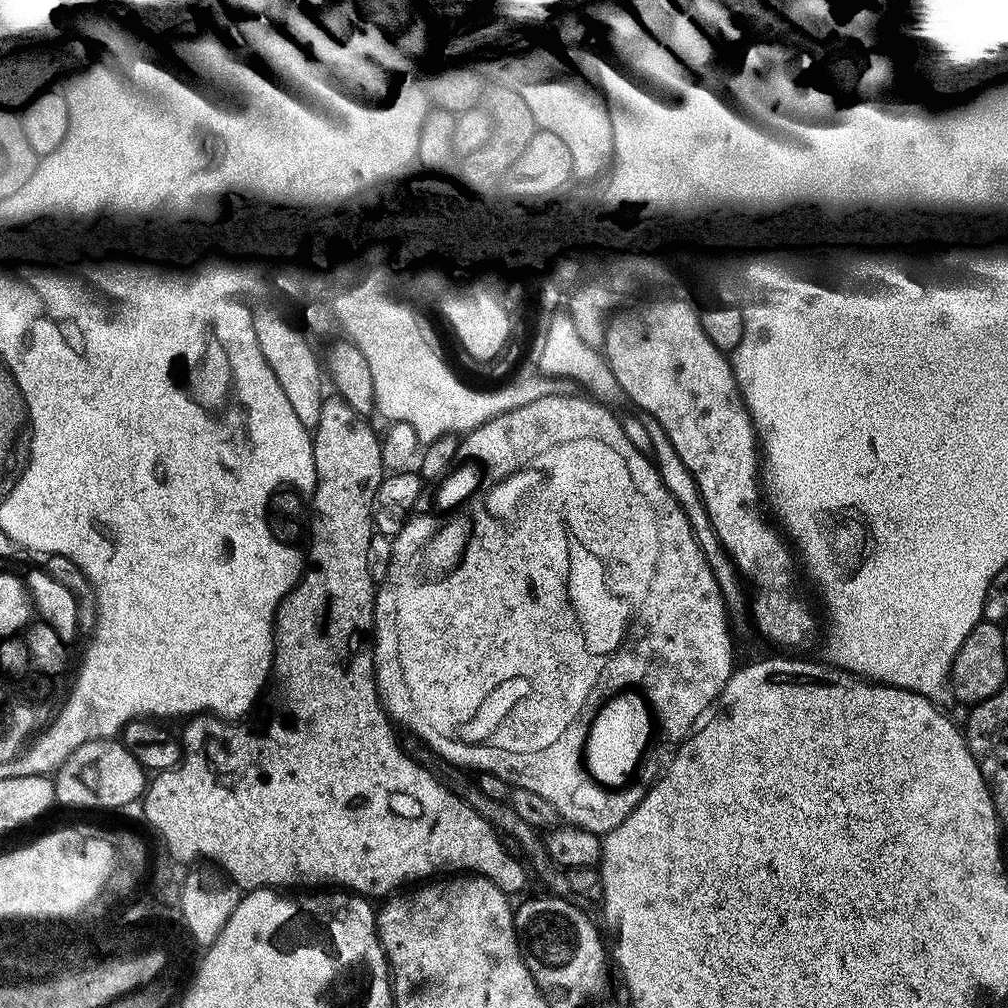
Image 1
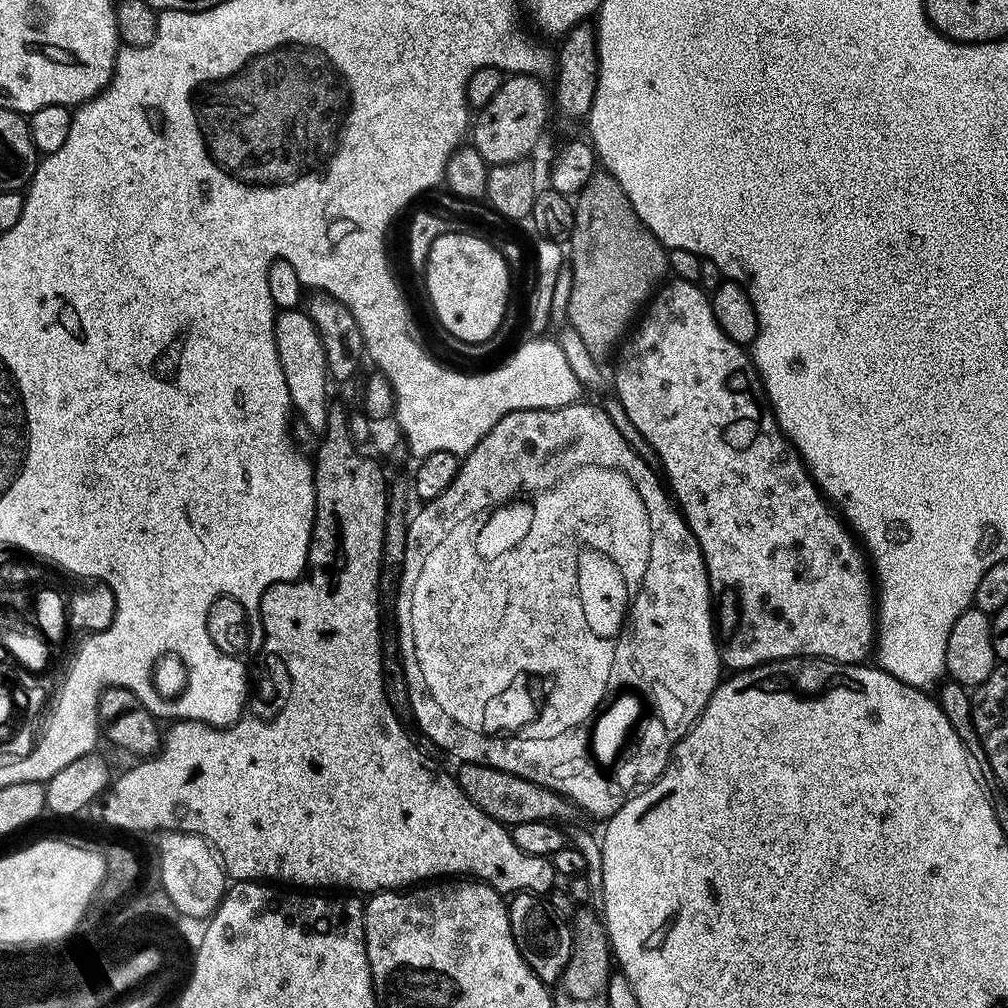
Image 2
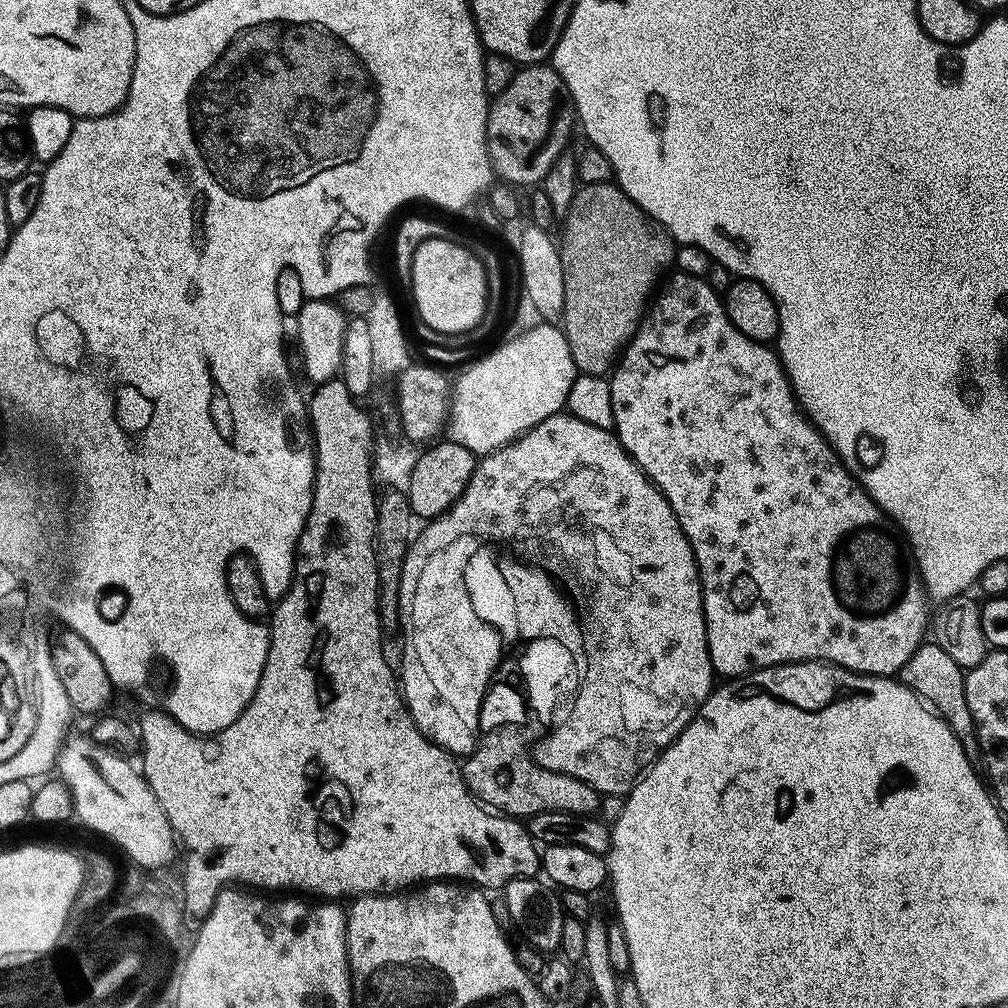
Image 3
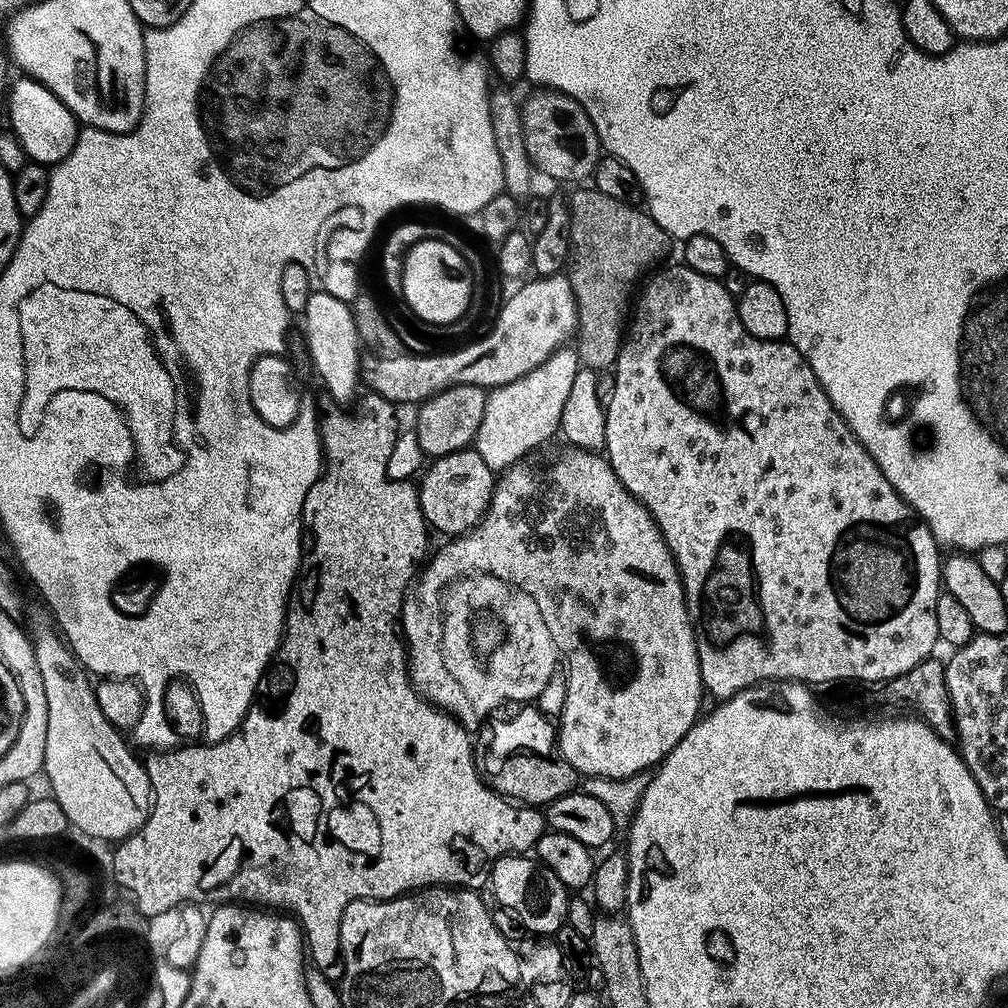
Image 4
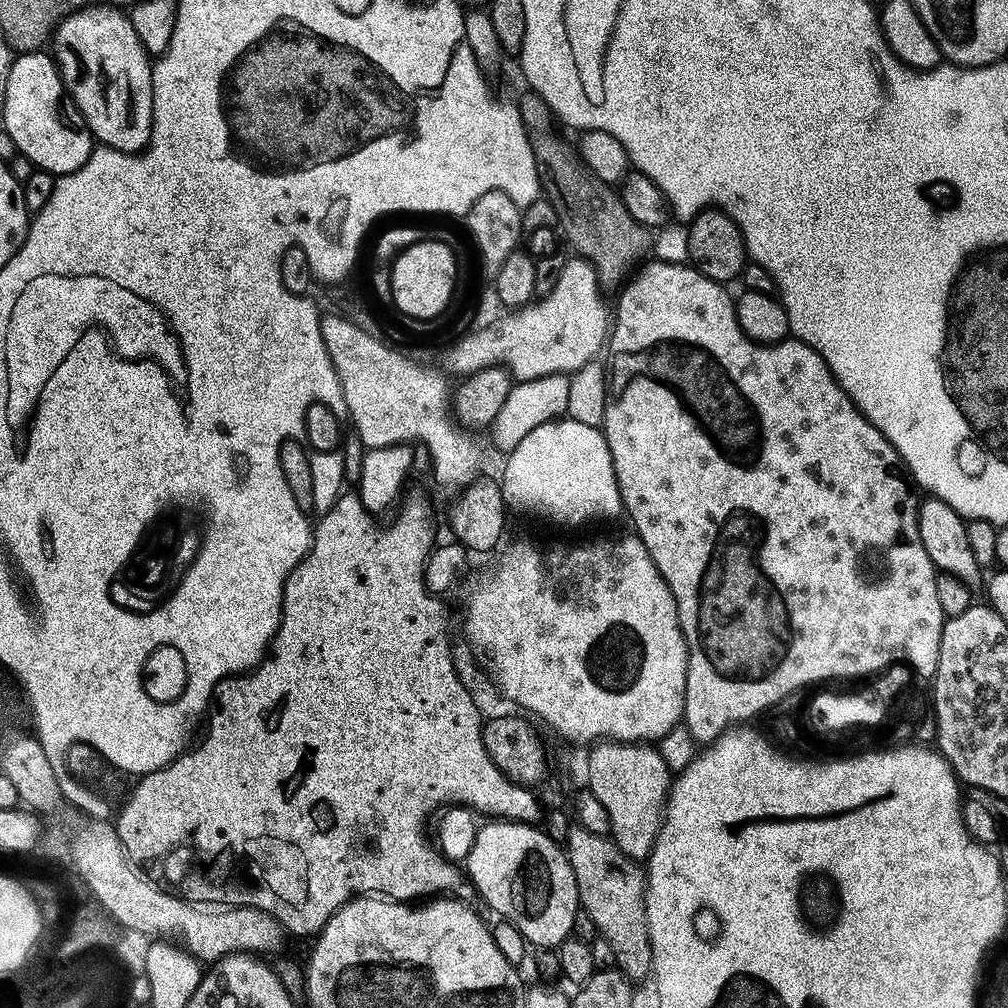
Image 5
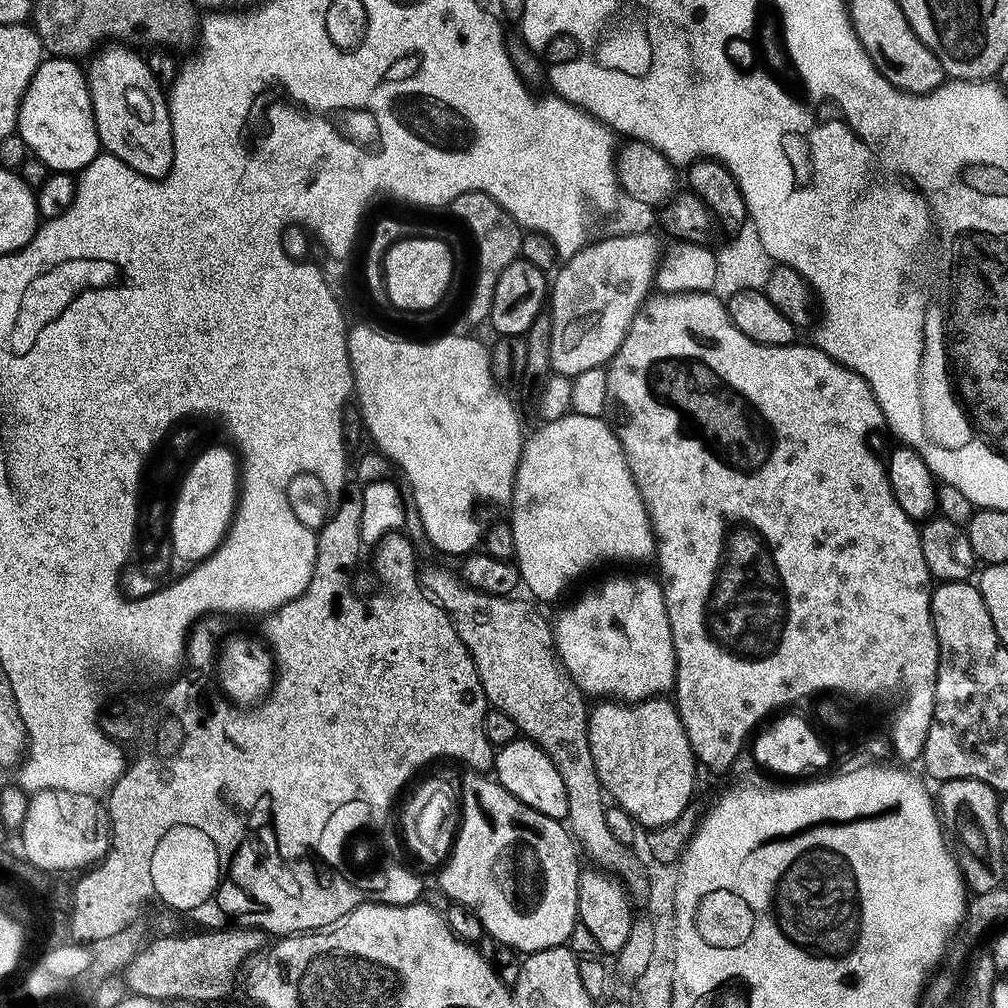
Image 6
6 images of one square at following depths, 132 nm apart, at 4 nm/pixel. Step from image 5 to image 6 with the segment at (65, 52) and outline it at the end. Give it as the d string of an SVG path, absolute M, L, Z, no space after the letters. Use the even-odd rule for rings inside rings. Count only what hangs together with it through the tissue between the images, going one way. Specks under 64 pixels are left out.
M128 46L101 47L86 64L88 93L101 149L123 167L161 180L170 170L174 154L168 101L165 89L150 74L147 59L136 52Z

